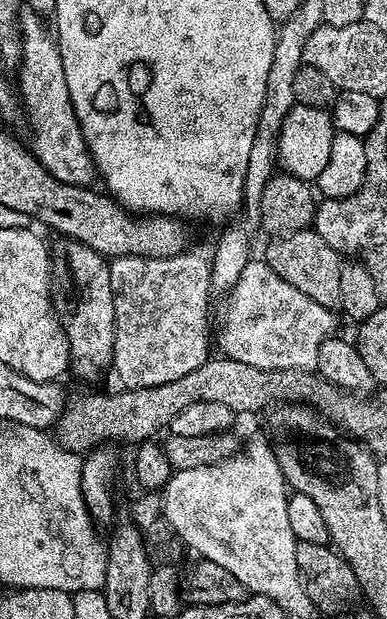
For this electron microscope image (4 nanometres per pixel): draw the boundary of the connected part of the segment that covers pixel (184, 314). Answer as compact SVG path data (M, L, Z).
M185 251L173 257L113 257L114 355L111 368L126 389L158 387L190 375L209 360L208 304L214 298L207 256Z

